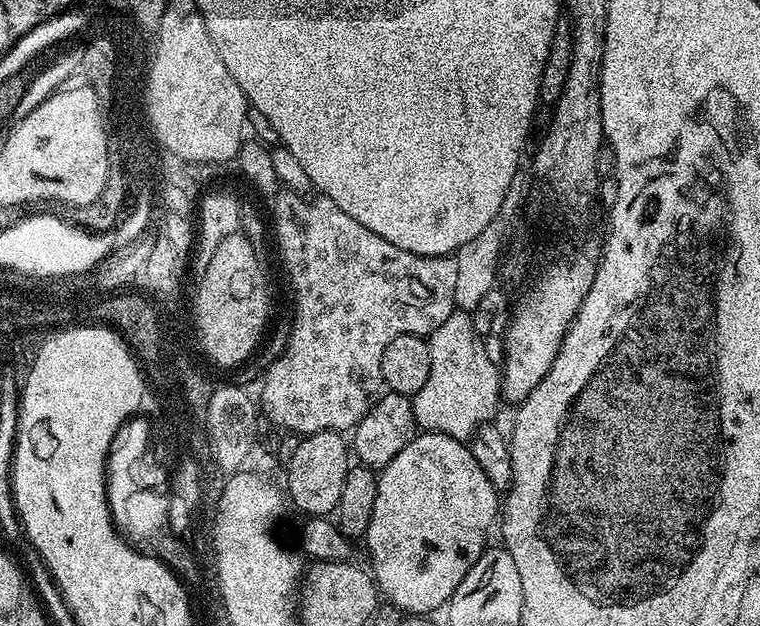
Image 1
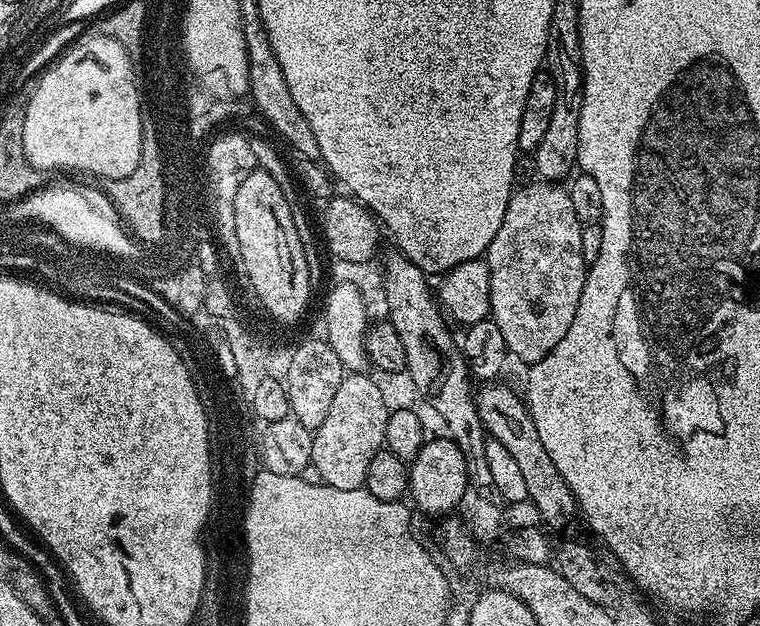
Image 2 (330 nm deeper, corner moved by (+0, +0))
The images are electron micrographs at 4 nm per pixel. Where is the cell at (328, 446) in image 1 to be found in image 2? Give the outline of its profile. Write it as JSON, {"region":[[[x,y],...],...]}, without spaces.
{"region":[[[368,374],[345,375],[331,399],[330,412],[312,437],[311,463],[318,467],[323,483],[338,490],[358,490],[366,482],[370,461],[384,447],[389,410],[382,402],[381,391]]]}

